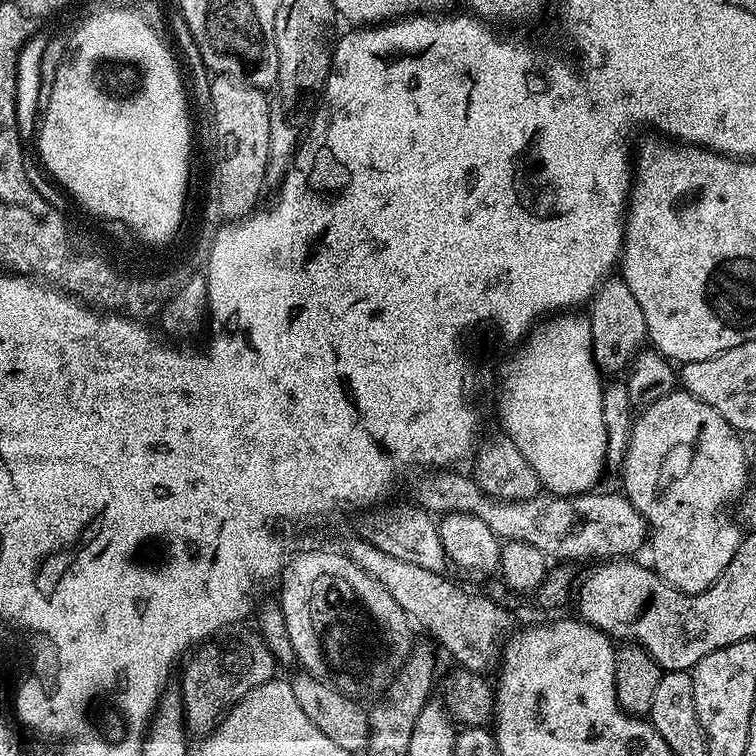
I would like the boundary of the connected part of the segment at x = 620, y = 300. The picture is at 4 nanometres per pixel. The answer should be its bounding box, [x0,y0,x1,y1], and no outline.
[586,278,648,374]

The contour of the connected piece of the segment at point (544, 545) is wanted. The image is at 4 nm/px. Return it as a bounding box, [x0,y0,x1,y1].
[412,470,650,562]

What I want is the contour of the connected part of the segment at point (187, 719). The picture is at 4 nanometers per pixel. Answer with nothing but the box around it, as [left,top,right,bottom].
[178,635,278,738]

